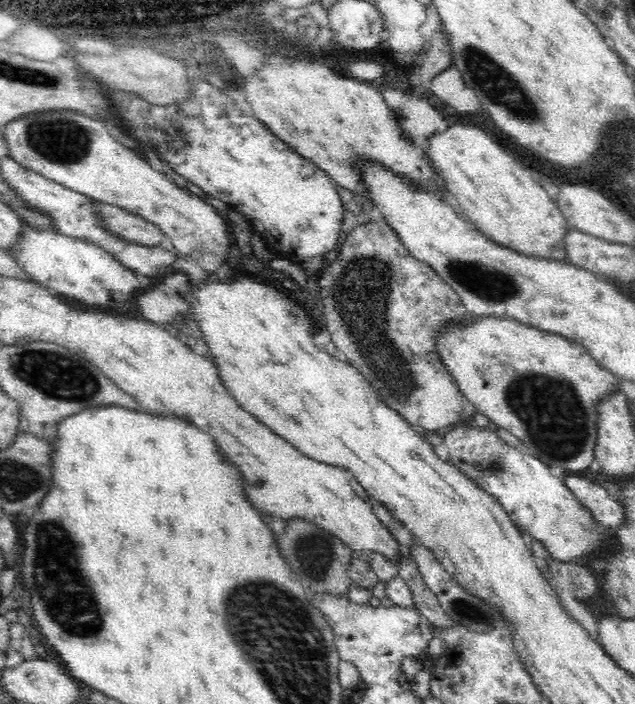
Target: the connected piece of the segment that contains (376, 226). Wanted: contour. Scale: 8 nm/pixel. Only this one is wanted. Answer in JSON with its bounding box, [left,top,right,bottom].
[318,220,476,432]

